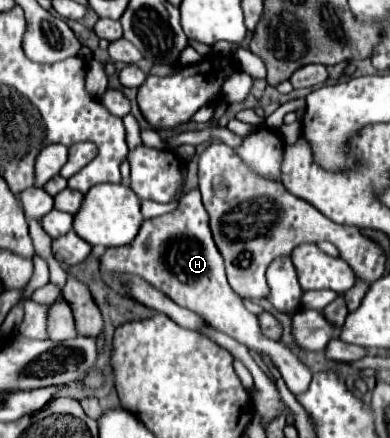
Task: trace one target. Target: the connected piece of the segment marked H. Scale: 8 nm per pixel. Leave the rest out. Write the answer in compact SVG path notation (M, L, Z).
M198 189L188 191L172 213L160 215L158 219L152 219L152 221L144 221L138 235L128 245L106 249L100 263L102 263L104 281L118 293L126 295L126 287L118 285L110 277L112 271L134 273L144 277L150 285L166 293L174 303L200 315L210 327L234 337L236 341L244 343L248 349L268 353L276 363L276 367L280 369L288 389L296 397L306 393L306 387L310 385L310 379L312 379L312 373L308 371L308 367L304 367L298 361L298 357L294 357L280 341L270 341L262 337L256 315L250 313L242 305L242 299L230 289L224 273L224 261L220 251L214 245L214 239L208 227L208 213L202 205Z

